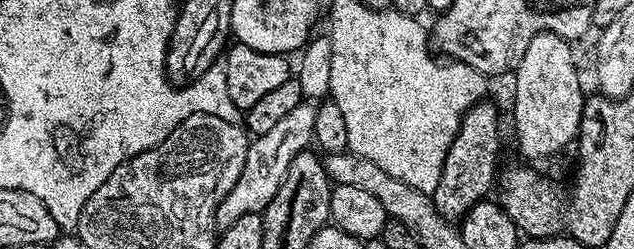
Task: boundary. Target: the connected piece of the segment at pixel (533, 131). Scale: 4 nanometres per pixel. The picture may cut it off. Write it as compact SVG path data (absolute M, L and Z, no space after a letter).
M544 31L531 39L531 45L527 45L527 49L521 54L521 59L518 61L515 68L513 79L513 127L517 130L517 147L529 159L549 159L552 155L557 155L565 146L572 144L576 140L581 129L581 114L585 108L587 98L586 92L581 92L581 75L577 72L577 63L573 60L573 51L570 40L559 37L553 31Z

